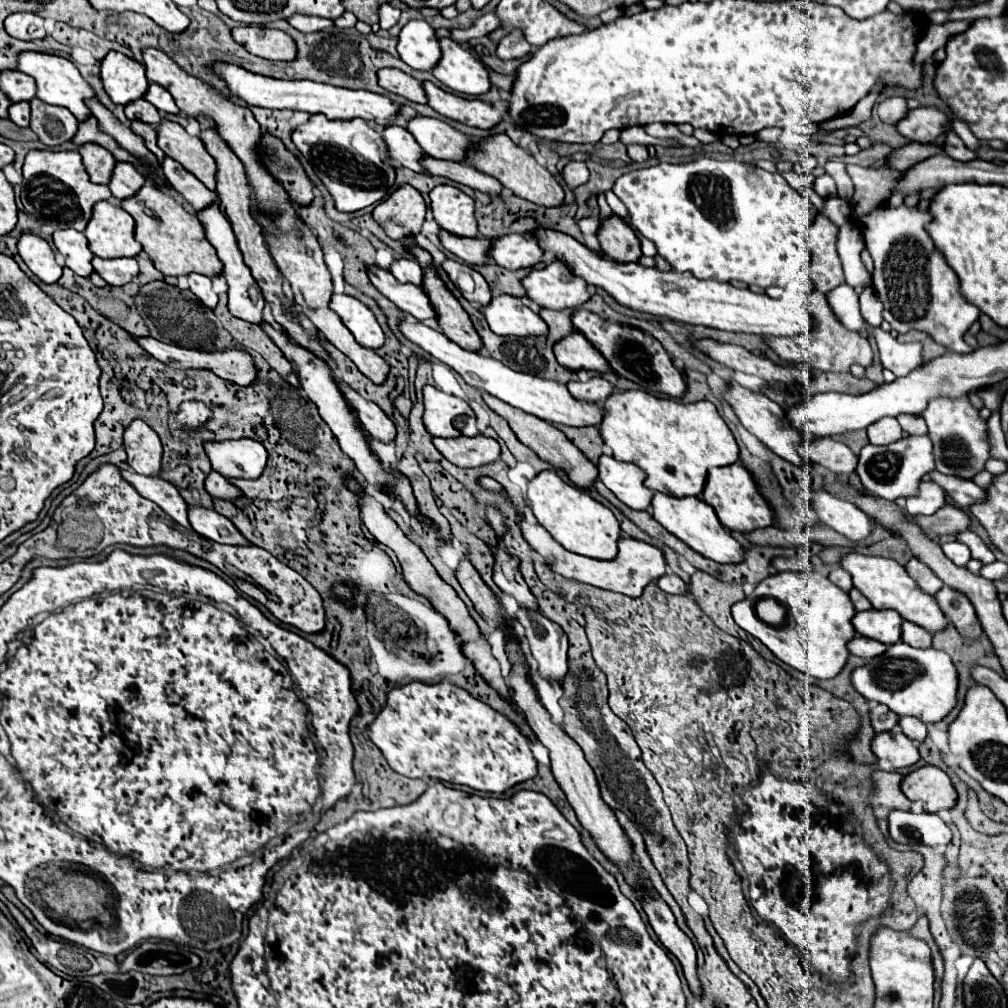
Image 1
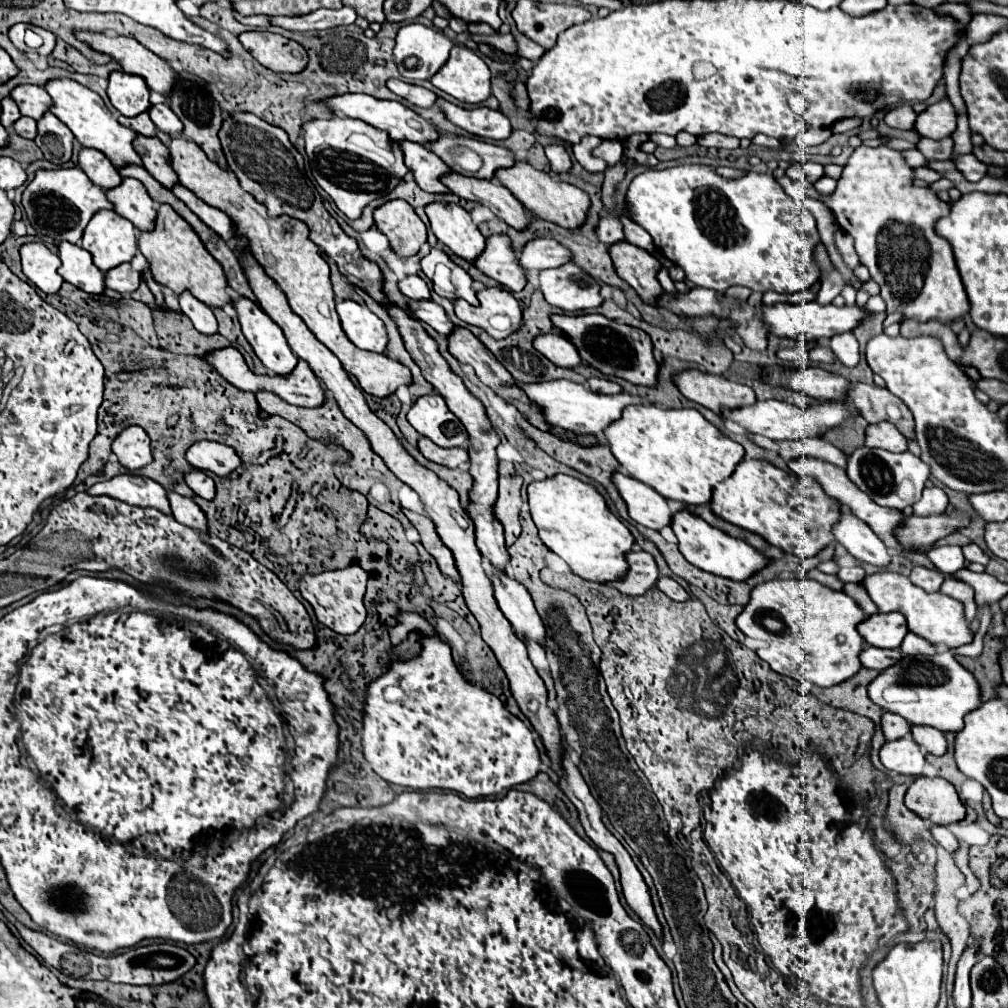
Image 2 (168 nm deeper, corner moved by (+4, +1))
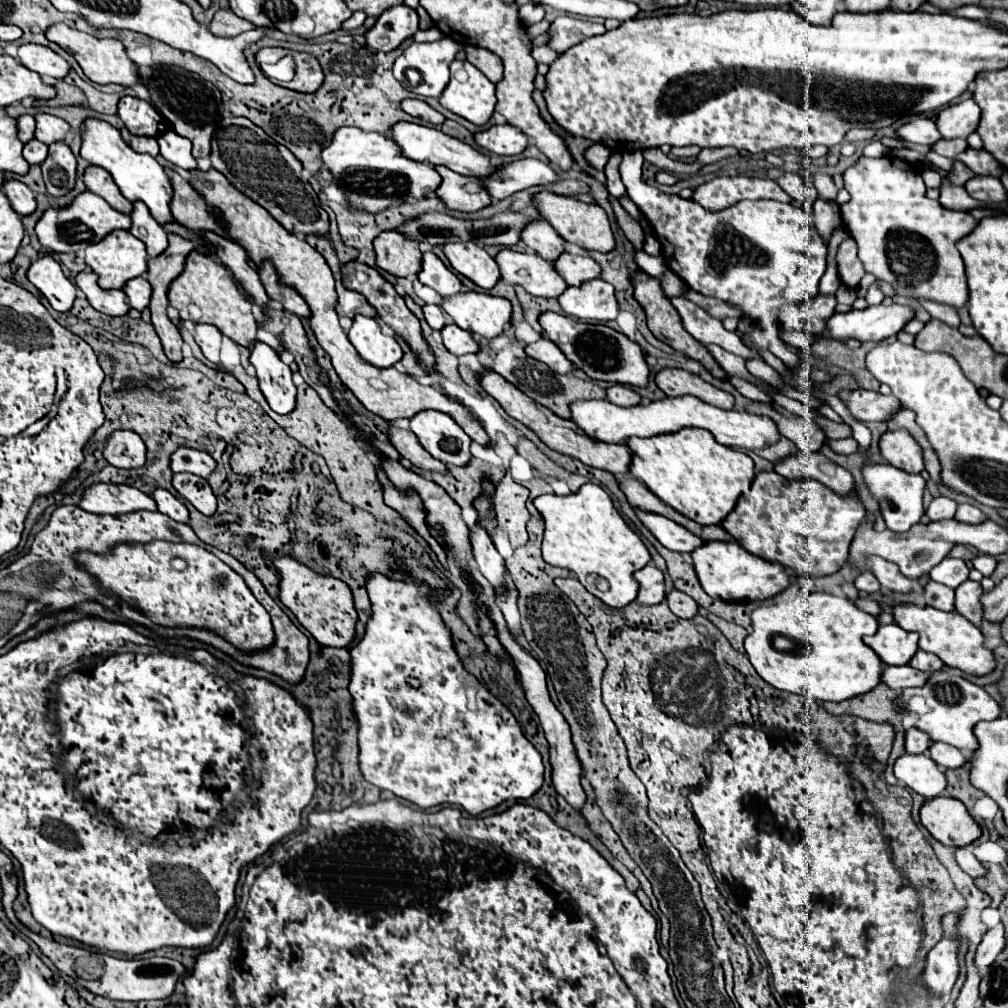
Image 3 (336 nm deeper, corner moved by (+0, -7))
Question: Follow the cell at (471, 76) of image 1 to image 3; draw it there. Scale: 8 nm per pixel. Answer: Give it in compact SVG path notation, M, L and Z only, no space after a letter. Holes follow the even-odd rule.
M454 59L452 79L440 95L440 105L474 125L486 125L496 107L496 85L472 63Z

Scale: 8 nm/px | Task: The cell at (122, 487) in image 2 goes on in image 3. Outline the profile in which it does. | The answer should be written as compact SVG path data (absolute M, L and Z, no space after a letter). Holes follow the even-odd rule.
M94 483L86 487L80 503L80 509L98 515L122 515L132 511L156 511L154 499L140 489L114 483Z

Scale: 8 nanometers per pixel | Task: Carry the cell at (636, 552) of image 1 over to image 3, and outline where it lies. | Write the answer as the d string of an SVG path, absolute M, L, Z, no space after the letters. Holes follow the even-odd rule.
M652 563L646 565L644 569L636 571L636 581L640 583L640 593L638 593L636 601L640 601L642 605L658 605L666 599L664 575Z

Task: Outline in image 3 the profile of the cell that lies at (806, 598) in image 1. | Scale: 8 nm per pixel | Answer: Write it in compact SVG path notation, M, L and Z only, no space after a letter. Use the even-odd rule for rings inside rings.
M808 593L796 597L794 601L760 605L752 613L752 627L744 641L744 649L758 675L772 687L810 697L814 701L846 701L872 691L880 683L884 665L862 641L864 635L874 635L876 631L876 617L858 609L846 597ZM776 635L804 643L806 651L776 651L772 647L772 639Z

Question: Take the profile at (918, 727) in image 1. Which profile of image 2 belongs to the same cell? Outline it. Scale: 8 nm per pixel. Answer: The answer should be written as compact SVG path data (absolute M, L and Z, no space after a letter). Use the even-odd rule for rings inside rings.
M912 725L912 739L924 747L932 755L944 755L946 753L946 739L944 735L934 729L934 727L924 727L924 725Z

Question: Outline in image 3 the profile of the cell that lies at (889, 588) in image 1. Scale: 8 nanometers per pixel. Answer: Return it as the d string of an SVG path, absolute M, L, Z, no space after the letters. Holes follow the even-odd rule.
M896 605L894 619L904 631L916 631L920 635L920 649L938 655L946 667L960 669L966 675L984 677L996 669L994 653L984 645L984 637L976 625L966 621L960 613L942 613L934 607L916 605Z

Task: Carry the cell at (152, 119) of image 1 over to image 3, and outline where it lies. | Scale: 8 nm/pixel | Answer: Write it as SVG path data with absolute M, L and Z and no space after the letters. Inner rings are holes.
M126 127L120 129L120 135L122 135L122 139L124 139L136 153L148 153L148 155L152 155L152 157L158 155L158 143L156 143L156 139L130 135L130 131L128 131Z

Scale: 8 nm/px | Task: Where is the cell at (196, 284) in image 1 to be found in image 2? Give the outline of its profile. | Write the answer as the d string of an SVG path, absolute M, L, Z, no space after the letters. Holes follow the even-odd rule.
M182 293L180 295L180 309L182 313L186 313L194 327L204 333L204 335L212 335L216 333L216 317L212 313L212 309L208 305L202 305L202 301L198 301L192 293Z

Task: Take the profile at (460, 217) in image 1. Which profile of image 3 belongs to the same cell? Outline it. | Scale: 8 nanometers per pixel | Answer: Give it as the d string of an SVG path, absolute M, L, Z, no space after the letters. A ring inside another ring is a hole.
M472 241L448 243L444 245L444 255L456 273L464 275L482 289L492 289L500 279L496 261Z

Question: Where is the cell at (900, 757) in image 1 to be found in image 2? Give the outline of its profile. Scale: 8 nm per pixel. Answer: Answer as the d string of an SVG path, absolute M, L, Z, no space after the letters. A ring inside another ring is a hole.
M902 737L898 741L886 741L880 749L880 761L886 769L920 777L924 769L924 753L914 743L912 737Z

